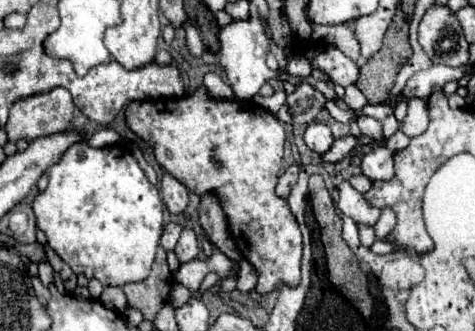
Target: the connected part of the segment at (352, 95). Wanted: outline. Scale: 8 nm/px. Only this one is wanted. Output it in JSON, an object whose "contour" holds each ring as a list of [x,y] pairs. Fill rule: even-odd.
{"contour":[[[349,85],[347,89],[345,89],[345,103],[353,109],[353,111],[361,111],[361,109],[366,105],[367,100],[363,97],[363,94],[355,85]]]}

